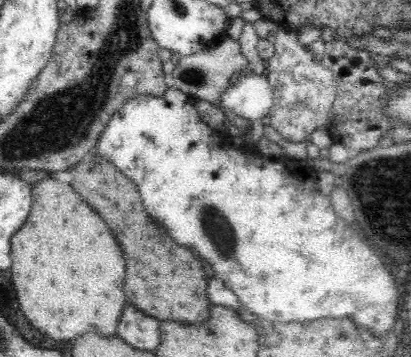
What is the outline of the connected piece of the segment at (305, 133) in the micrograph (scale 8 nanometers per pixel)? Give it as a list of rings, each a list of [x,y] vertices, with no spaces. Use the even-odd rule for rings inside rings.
[[[278,26],[276,33],[277,36],[273,43],[274,55],[270,57],[268,67],[265,68],[265,75],[273,90],[273,105],[269,112],[269,124],[276,129],[282,139],[299,143],[305,141],[316,128],[325,128],[330,121],[335,120],[333,104],[337,95],[337,82],[333,72],[321,63],[320,57],[300,44],[297,39],[297,31],[286,30],[285,27]]]

